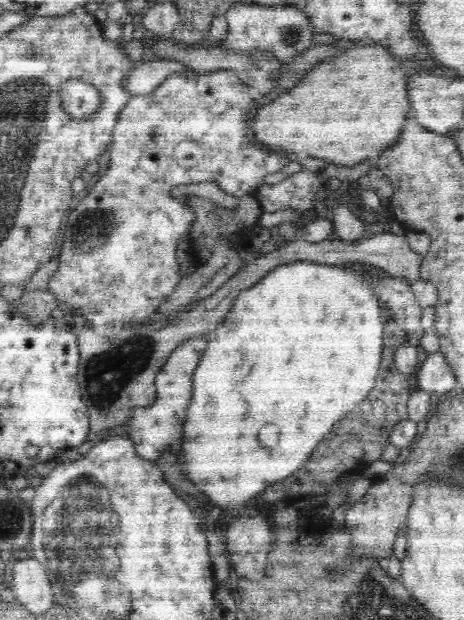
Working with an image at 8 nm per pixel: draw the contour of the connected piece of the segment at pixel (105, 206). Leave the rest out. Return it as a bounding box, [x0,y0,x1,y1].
[50,69,288,338]

